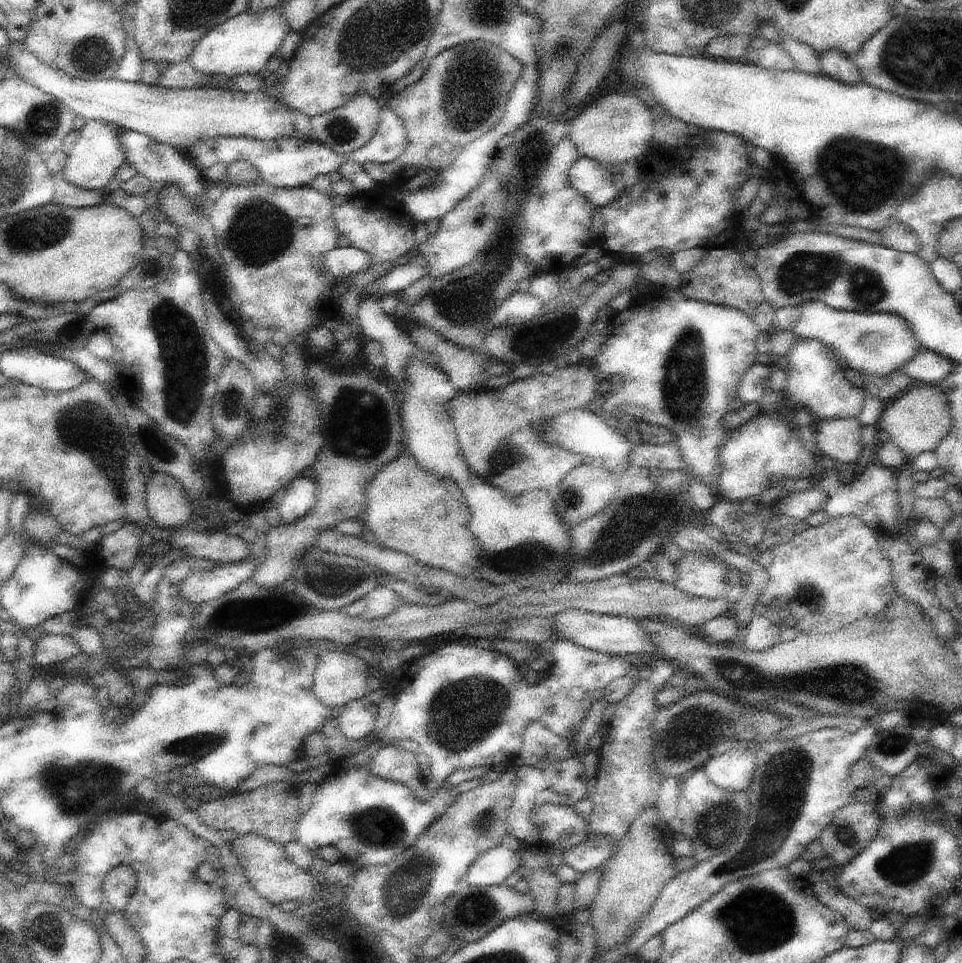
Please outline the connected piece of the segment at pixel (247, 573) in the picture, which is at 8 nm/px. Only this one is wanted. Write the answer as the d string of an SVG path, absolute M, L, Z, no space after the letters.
M256 555L238 564L219 563L211 569L198 569L182 584L180 594L190 604L202 605L210 600L219 599L232 592L246 580L252 578L261 555Z

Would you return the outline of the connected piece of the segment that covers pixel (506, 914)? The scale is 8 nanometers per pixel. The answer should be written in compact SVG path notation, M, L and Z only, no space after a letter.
M467 883L465 885L466 887L462 892L458 892L445 900L446 916L440 922L440 925L450 928L452 940L459 946L476 942L482 936L496 930L506 920L516 918L516 916L526 916L535 910L534 898L530 896L530 893L520 894L514 886L505 883L482 887Z

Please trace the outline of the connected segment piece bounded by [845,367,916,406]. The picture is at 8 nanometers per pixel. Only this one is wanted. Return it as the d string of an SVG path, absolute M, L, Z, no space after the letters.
M851 367L845 368L845 372L854 386L862 388L866 395L875 396L885 406L899 397L896 396L898 392L906 392L910 386L916 384L905 372L896 371L886 376L874 376L869 372L860 372Z

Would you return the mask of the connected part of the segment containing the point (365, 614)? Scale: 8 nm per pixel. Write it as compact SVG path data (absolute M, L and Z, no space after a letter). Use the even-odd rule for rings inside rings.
M378 585L370 594L347 606L346 612L350 616L360 616L368 620L386 618L389 614L396 612L402 603L404 598L398 592Z

